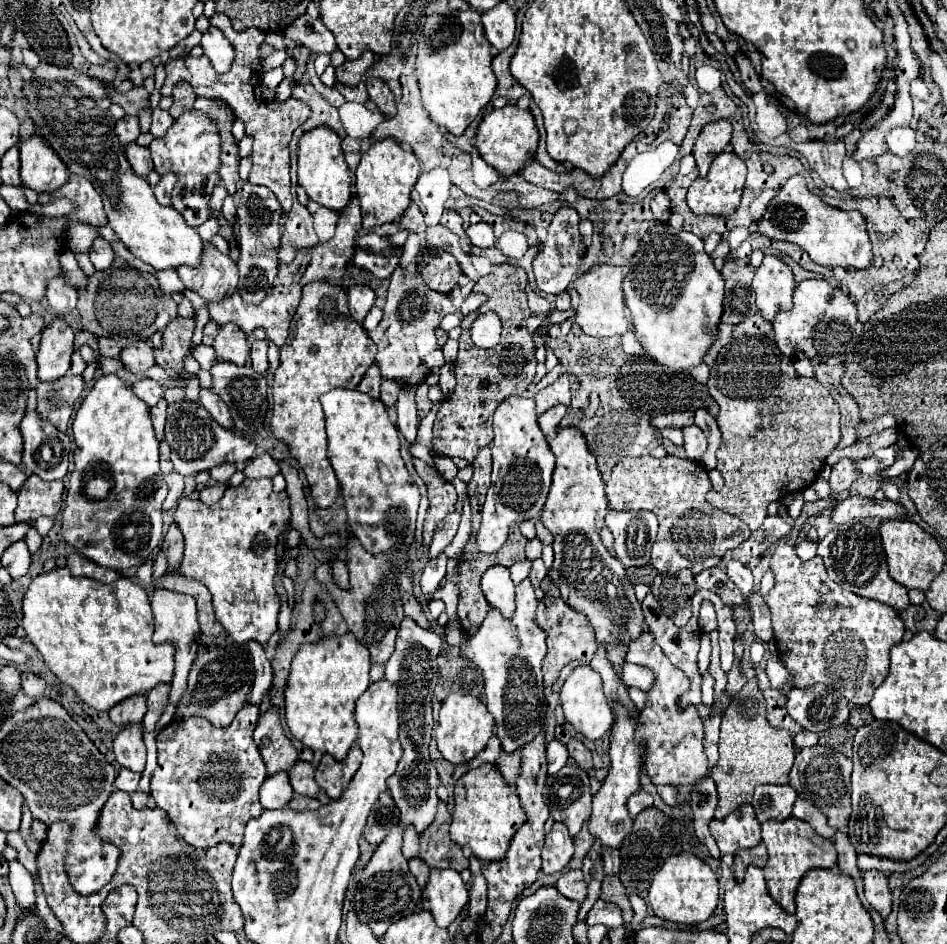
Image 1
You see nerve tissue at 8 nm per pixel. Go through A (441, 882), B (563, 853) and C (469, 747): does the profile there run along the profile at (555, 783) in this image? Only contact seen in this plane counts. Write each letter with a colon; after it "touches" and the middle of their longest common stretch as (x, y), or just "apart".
A: apart
B: touches (566, 826)
C: apart

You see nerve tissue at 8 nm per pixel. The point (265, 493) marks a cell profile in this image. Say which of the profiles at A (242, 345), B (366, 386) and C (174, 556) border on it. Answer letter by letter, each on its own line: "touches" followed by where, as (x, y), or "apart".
A: apart
B: apart
C: touches (183, 539)

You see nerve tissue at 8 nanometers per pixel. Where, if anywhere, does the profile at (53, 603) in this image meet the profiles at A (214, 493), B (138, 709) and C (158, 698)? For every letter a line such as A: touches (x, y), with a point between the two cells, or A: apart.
A: apart
B: touches (124, 699)
C: touches (156, 685)

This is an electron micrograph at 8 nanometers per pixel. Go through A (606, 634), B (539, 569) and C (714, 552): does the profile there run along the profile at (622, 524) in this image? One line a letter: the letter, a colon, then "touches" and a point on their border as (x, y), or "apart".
A: touches (620, 562)
B: apart
C: touches (656, 518)

